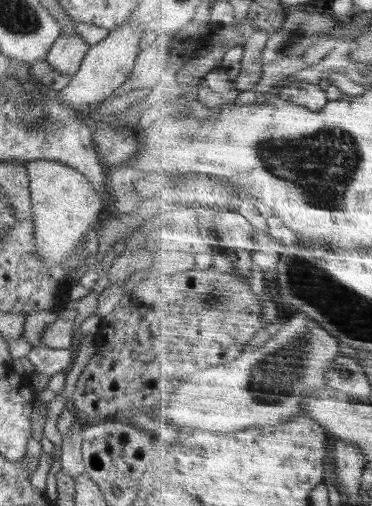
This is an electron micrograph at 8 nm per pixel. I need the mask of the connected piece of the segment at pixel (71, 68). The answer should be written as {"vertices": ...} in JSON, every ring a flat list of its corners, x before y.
{"vertices":[[61,33,49,48,45,60,49,66,53,66,53,70,58,70,65,76,74,75,88,48,89,45,79,34]]}

